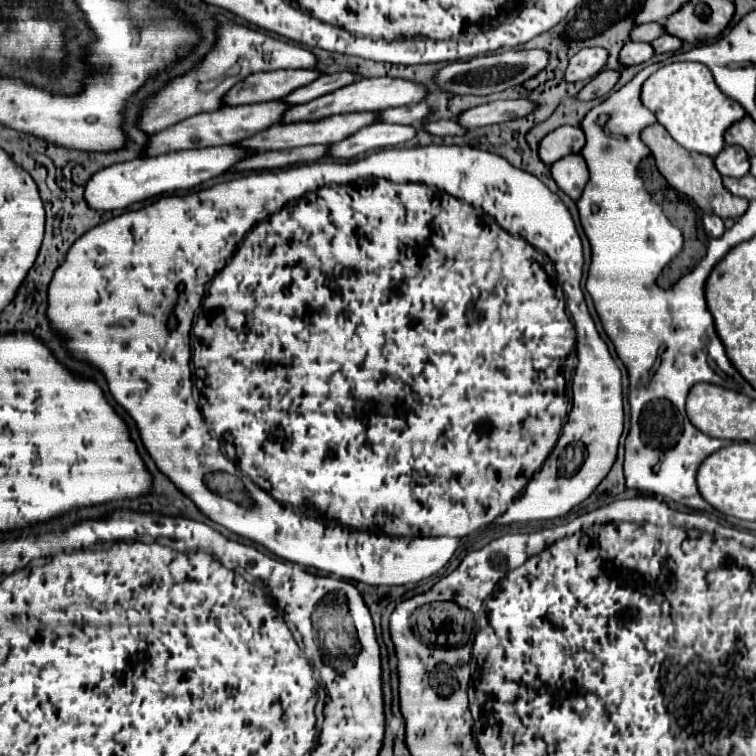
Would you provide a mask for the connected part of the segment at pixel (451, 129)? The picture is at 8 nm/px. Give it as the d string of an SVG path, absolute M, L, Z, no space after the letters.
M439 120L439 122L425 122L421 124L421 128L425 128L429 134L433 136L461 136L467 130L461 128L459 124L455 124L455 120Z

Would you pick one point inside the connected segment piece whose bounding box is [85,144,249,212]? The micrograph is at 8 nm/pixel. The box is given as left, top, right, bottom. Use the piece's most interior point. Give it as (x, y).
(122, 185)

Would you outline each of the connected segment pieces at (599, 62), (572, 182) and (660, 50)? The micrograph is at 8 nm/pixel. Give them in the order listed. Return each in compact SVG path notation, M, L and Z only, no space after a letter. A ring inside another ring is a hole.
M585 48L577 52L565 70L565 82L577 82L577 80L589 80L593 78L605 64L607 50L603 48Z
M569 154L551 166L553 180L573 200L579 200L585 184L589 182L589 170L581 154Z
M663 34L663 36L659 36L657 40L653 40L651 42L651 46L653 46L653 50L655 50L655 54L665 54L665 52L677 52L679 48L681 48L681 40L679 38L675 38L675 36L669 36L669 34Z

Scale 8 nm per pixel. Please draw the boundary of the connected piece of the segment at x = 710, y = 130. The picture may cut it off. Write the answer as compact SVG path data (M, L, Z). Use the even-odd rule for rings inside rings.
M673 62L659 68L649 76L641 90L641 102L657 116L667 132L687 150L695 150L707 156L717 156L723 150L725 130L745 116L745 110L739 102L725 96L707 66L699 62Z

